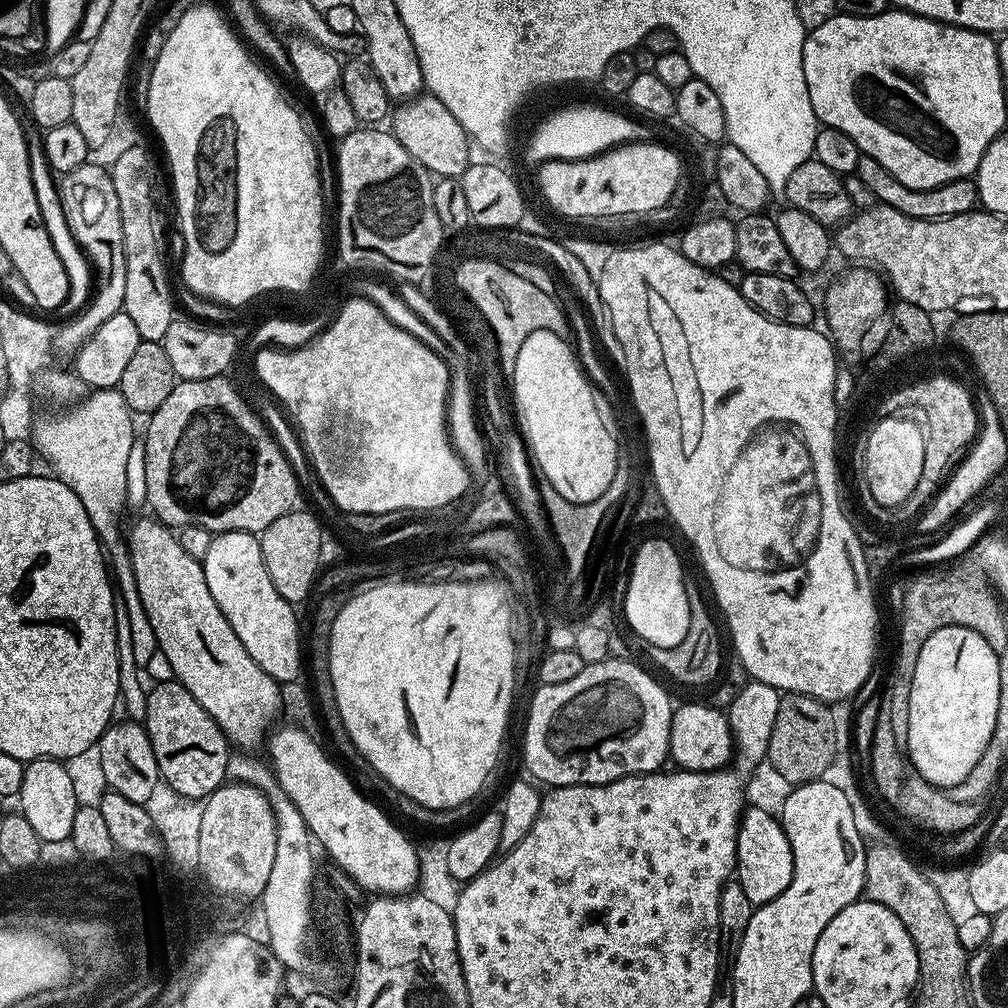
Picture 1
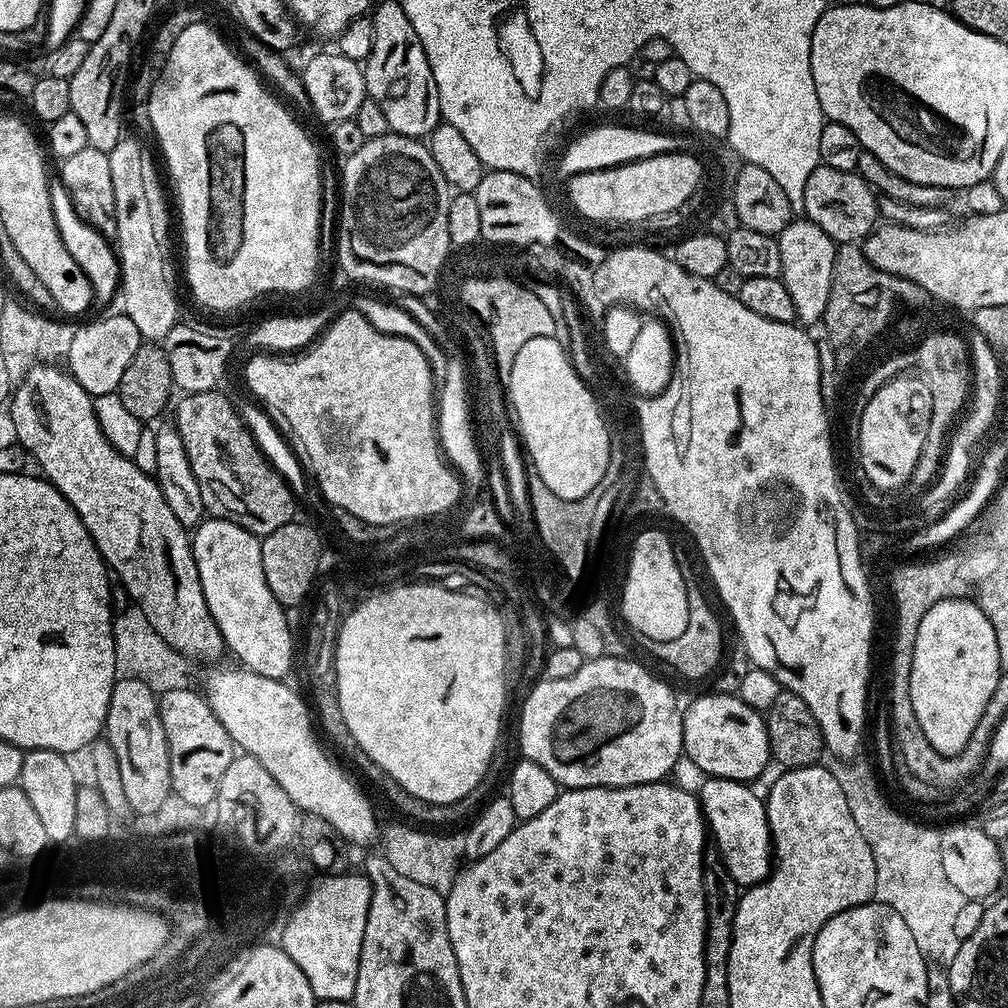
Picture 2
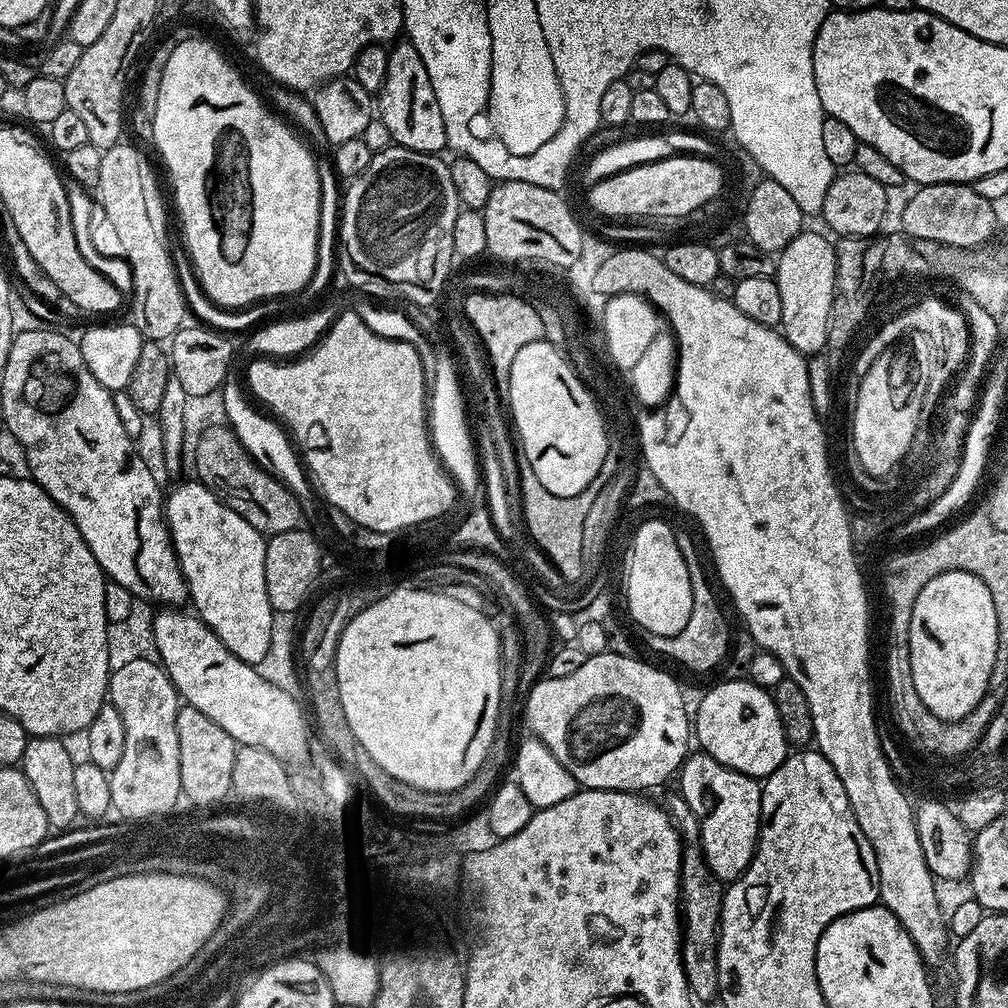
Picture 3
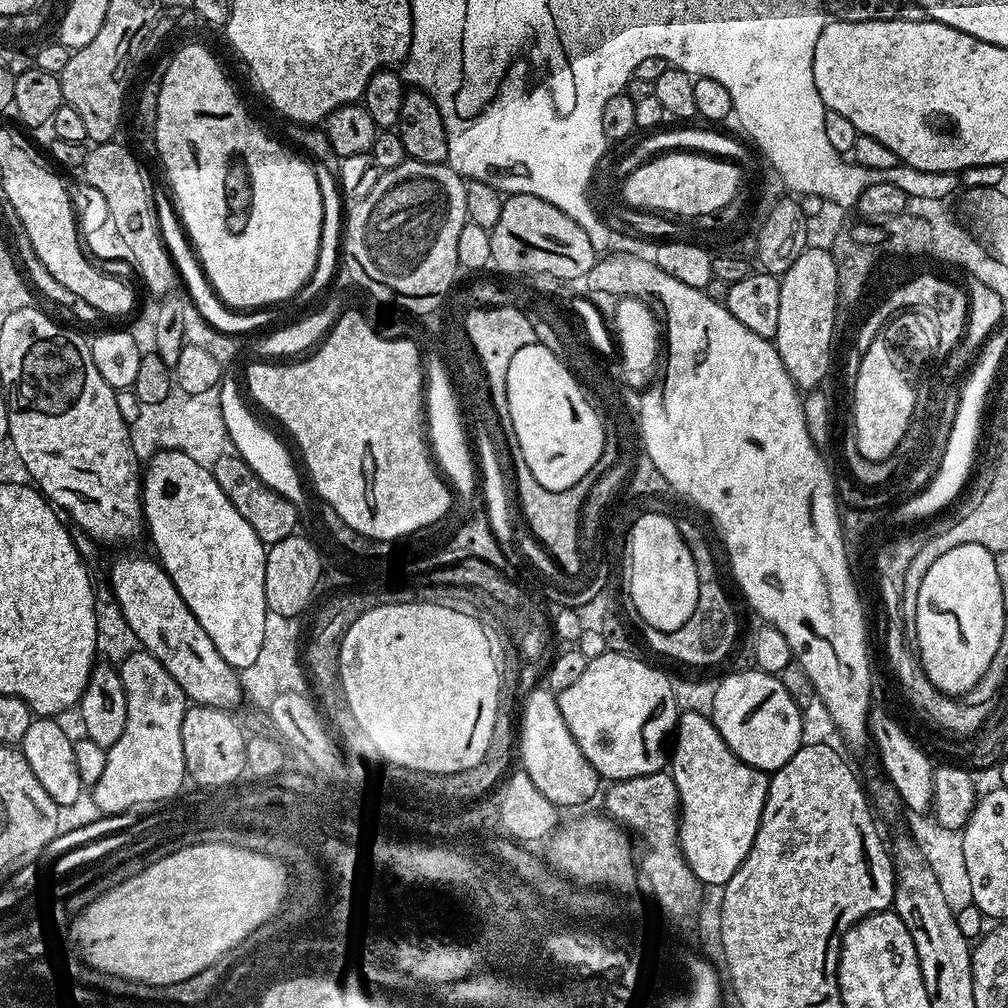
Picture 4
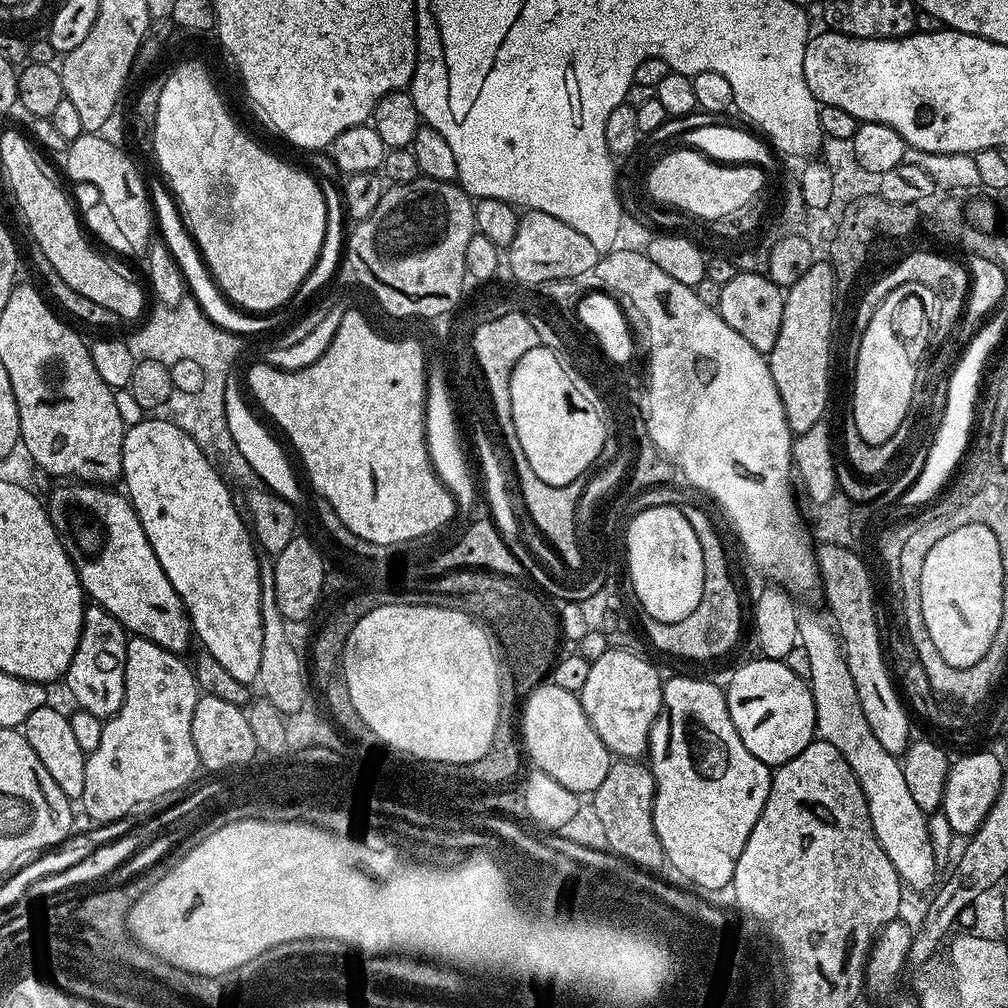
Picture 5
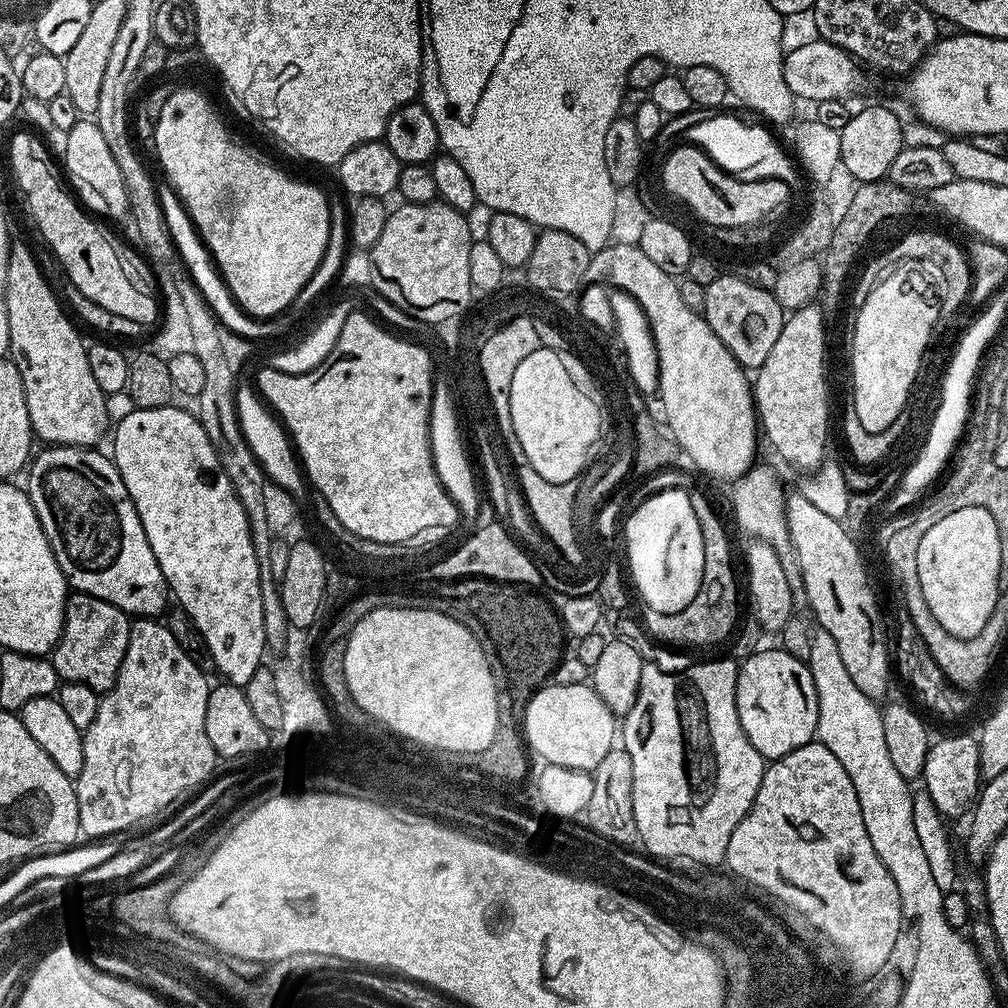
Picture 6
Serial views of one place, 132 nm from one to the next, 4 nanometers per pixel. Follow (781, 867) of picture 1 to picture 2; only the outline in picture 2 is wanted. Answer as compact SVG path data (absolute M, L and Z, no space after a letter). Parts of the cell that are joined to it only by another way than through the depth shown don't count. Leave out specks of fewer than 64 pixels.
M708 778L698 788L700 808L704 812L707 831L716 839L715 851L726 866L730 878L741 889L761 884L774 867L772 835L768 825L768 809L762 797L742 780Z

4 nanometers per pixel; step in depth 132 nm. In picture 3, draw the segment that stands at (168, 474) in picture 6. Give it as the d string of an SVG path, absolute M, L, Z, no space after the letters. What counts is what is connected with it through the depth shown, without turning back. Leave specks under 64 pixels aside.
M189 478L164 500L164 518L168 532L172 535L172 545L188 584L188 595L195 615L199 616L207 628L223 642L242 662L259 666L267 647L270 646L270 626L272 607L266 594L266 540L246 518L234 514L212 493L205 484Z

